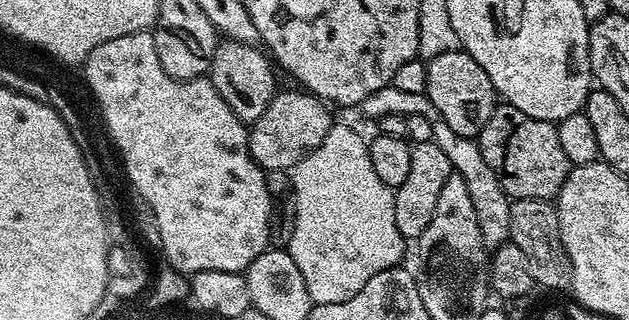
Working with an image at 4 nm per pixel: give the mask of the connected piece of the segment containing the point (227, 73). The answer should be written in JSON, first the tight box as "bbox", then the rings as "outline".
{"bbox":[209,39,277,123],"outline":[[[223,39],[215,46],[209,80],[213,87],[217,87],[221,99],[229,103],[233,115],[240,117],[244,123],[250,123],[261,119],[265,107],[269,107],[275,97],[277,86],[274,72],[276,73],[276,70],[273,68],[272,58],[262,48]]]}

